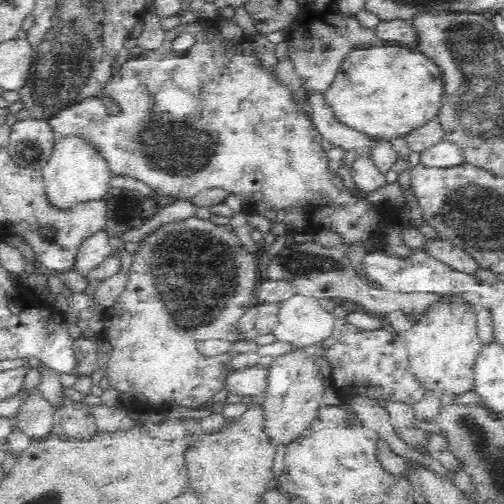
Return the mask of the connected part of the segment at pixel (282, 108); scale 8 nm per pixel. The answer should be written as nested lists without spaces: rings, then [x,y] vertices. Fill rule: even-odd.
[[[199,21],[195,23],[182,23],[171,31],[165,34],[165,41],[160,48],[153,51],[142,51],[138,58],[128,59],[123,67],[114,75],[112,75],[108,82],[102,87],[102,90],[98,92],[98,96],[86,97],[79,104],[74,104],[62,112],[58,112],[49,121],[50,126],[56,132],[57,135],[66,135],[70,132],[84,132],[85,136],[89,137],[97,148],[100,148],[101,153],[106,157],[109,164],[111,173],[114,176],[127,176],[135,178],[150,185],[159,195],[171,195],[174,198],[180,200],[191,200],[193,196],[196,196],[199,192],[206,188],[223,188],[227,190],[229,194],[234,194],[236,198],[242,200],[246,209],[252,210],[253,213],[262,214],[264,218],[273,222],[284,222],[290,231],[310,231],[310,230],[322,230],[333,229],[340,233],[345,242],[354,242],[354,240],[361,240],[365,242],[367,246],[380,242],[383,237],[382,230],[378,228],[373,230],[376,220],[376,214],[382,215],[382,218],[388,219],[389,222],[396,225],[396,219],[391,215],[391,212],[383,211],[381,206],[367,203],[364,198],[358,198],[344,189],[342,177],[339,174],[330,173],[327,170],[326,146],[324,139],[319,135],[319,132],[312,129],[313,123],[310,123],[310,119],[306,119],[304,115],[295,112],[295,105],[291,102],[290,93],[288,89],[285,89],[276,78],[268,75],[262,68],[262,64],[256,57],[253,56],[253,48],[250,46],[249,41],[247,45],[242,45],[245,40],[229,42],[225,35],[225,32],[218,32],[218,28],[212,28],[208,24],[201,23]],[[181,32],[190,32],[194,35],[195,43],[188,50],[183,52],[183,56],[177,56],[175,52],[170,48],[172,41]],[[242,47],[247,47],[246,54],[242,54]],[[234,56],[234,60],[238,60],[238,64],[230,64],[230,58]],[[108,96],[113,97],[120,108],[120,113],[117,115],[109,115],[106,112],[103,104],[101,103],[101,97]]]

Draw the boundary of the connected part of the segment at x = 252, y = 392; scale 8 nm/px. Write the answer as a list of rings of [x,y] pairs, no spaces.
[[[259,364],[252,368],[231,371],[224,377],[223,386],[232,393],[243,396],[254,396],[261,399],[267,389],[267,370]]]

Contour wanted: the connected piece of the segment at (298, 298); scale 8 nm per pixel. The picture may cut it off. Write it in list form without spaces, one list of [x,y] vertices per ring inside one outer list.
[[[296,294],[280,303],[278,322],[273,334],[278,341],[302,349],[330,343],[336,335],[335,314],[326,312],[313,297]]]

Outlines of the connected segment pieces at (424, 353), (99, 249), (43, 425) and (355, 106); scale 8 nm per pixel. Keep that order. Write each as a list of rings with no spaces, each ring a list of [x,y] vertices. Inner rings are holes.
[[[462,301],[453,302],[456,302],[454,306],[434,306],[424,320],[410,328],[403,338],[411,376],[441,401],[474,391],[474,364],[483,346],[477,334],[476,314],[472,307],[465,306]]]
[[[104,230],[96,232],[86,239],[76,252],[76,258],[70,271],[74,270],[78,276],[89,276],[89,272],[93,268],[112,254],[108,240],[109,237]]]
[[[36,392],[17,412],[17,428],[31,444],[42,444],[53,434],[53,413],[42,395]]]
[[[378,44],[346,54],[332,84],[321,94],[340,124],[386,142],[406,136],[435,118],[441,104],[442,84],[438,68],[420,50]]]

